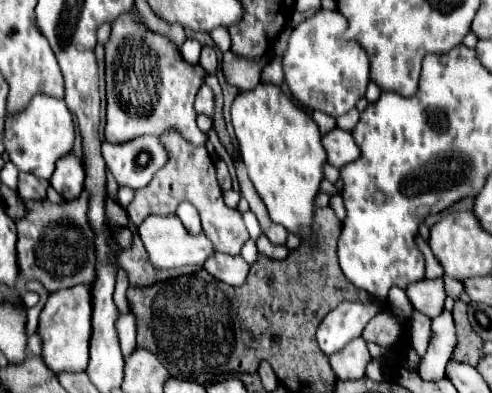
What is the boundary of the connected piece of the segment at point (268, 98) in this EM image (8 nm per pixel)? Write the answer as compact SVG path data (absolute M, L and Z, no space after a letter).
M258 85L250 93L238 93L232 103L232 125L248 175L270 219L302 241L316 243L312 229L316 211L314 199L324 181L326 163L318 125L304 109L296 107L278 85Z

